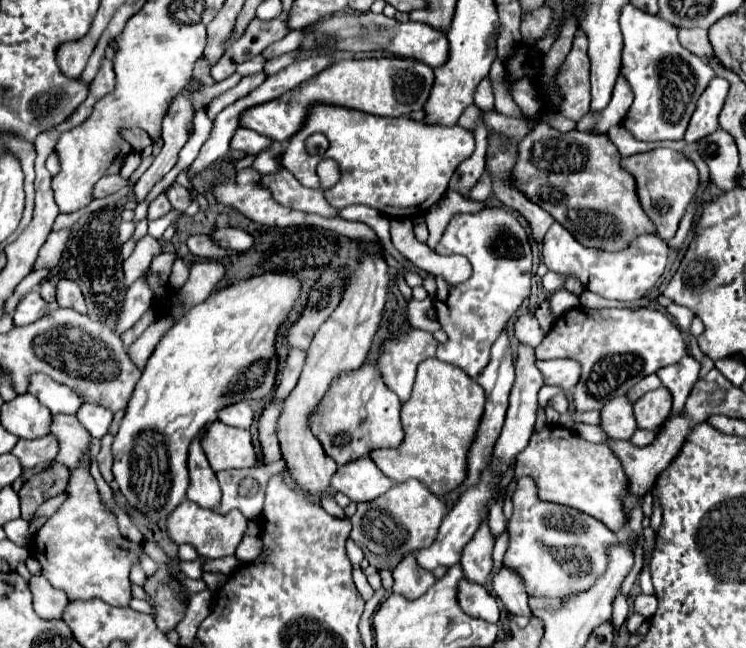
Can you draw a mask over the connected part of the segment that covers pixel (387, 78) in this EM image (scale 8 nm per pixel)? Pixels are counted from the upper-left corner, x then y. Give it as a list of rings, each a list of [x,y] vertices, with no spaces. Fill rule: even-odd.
[[[394,56],[394,58],[340,60],[324,68],[320,74],[308,78],[288,94],[246,110],[240,122],[244,128],[252,128],[268,136],[270,140],[288,142],[304,126],[308,108],[314,104],[334,104],[374,116],[406,116],[412,110],[424,108],[432,84],[434,84],[432,68],[412,58]]]

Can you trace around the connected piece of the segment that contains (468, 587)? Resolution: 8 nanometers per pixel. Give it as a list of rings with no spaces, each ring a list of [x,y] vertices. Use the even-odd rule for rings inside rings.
[[[466,578],[460,580],[460,586],[458,586],[458,602],[460,602],[460,608],[474,616],[474,618],[482,618],[486,622],[492,622],[496,624],[498,618],[500,618],[500,610],[498,610],[498,604],[496,600],[484,590],[484,586],[480,584],[474,584],[474,582],[468,582]]]

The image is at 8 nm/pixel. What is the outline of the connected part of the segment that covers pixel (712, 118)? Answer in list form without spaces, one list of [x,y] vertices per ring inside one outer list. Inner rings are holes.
[[[718,76],[708,84],[708,90],[704,90],[704,94],[700,96],[700,102],[696,104],[696,110],[684,134],[686,144],[696,144],[704,140],[708,134],[714,134],[718,130],[718,114],[722,110],[728,88],[730,88],[728,80]]]

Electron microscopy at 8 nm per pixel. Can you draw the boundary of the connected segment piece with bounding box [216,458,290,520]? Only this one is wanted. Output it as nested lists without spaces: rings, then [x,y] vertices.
[[[281,458],[277,462],[272,464],[258,464],[258,466],[252,466],[248,470],[224,470],[224,472],[216,472],[216,478],[220,482],[220,490],[222,490],[222,500],[220,500],[220,508],[218,512],[220,514],[228,514],[230,510],[240,510],[248,520],[260,516],[262,512],[262,504],[264,504],[264,488],[266,488],[266,482],[270,480],[270,476],[274,476],[276,472],[286,472],[287,476],[290,474],[287,472],[286,464]]]

